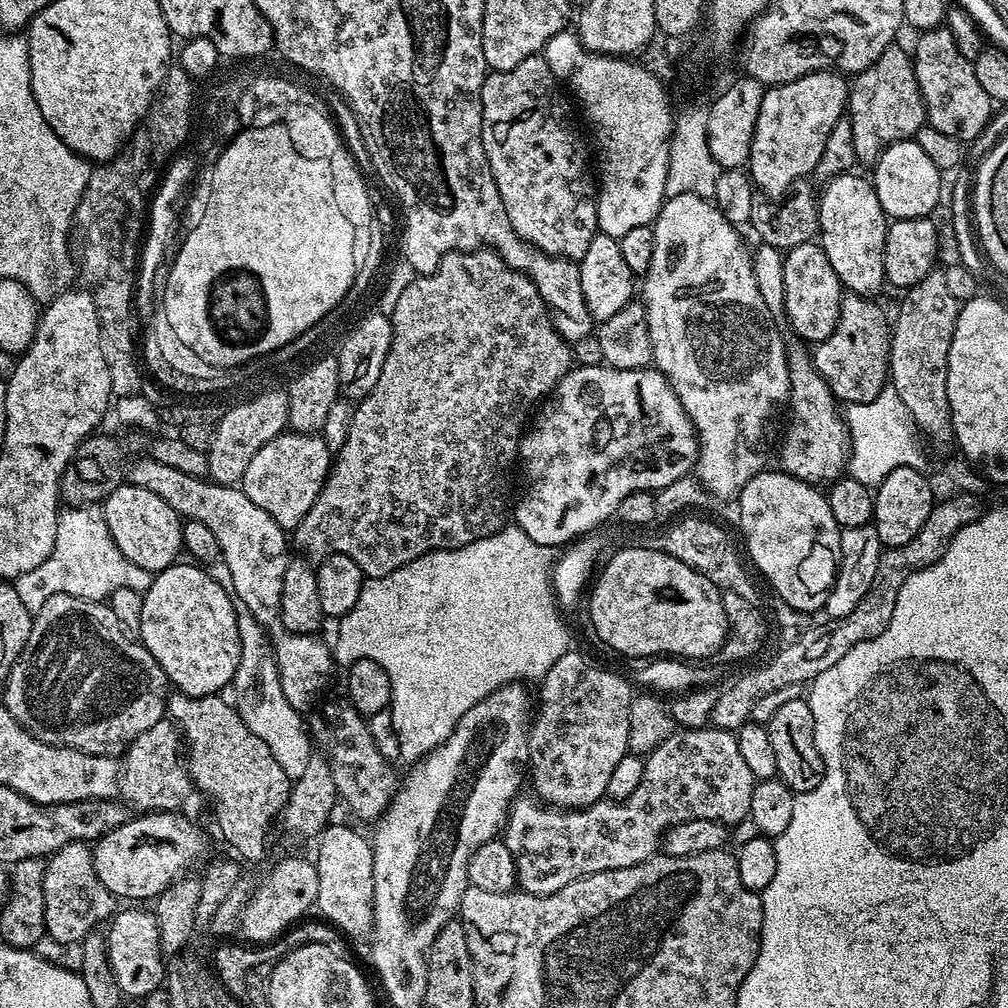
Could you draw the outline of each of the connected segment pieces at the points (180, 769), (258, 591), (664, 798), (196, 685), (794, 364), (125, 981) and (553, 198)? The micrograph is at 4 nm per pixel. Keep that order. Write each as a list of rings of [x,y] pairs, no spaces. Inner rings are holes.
[[[171,719],[154,722],[154,726],[138,734],[123,753],[118,792],[123,803],[144,814],[183,809],[180,807],[187,802],[188,795],[193,795],[194,785],[188,770],[188,756],[182,747],[182,733]]]
[[[150,456],[129,467],[128,480],[131,484],[158,494],[183,519],[202,521],[213,531],[222,562],[229,567],[234,580],[235,599],[254,616],[265,632],[271,653],[272,650],[274,652],[276,668],[281,676],[281,697],[296,711],[304,712],[308,707],[311,709],[317,703],[317,693],[327,686],[336,663],[331,647],[318,640],[320,638],[317,635],[290,632],[282,623],[282,578],[285,577],[285,568],[290,559],[286,554],[288,538],[285,529],[280,528],[274,518],[270,518],[270,514],[255,506],[241,487],[216,484],[205,477],[185,474]]]
[[[680,728],[670,738],[666,738],[666,742],[662,742],[662,746],[658,746],[653,752],[649,752],[644,761],[644,773],[642,774],[642,782],[638,786],[638,790],[634,790],[634,794],[630,794],[630,798],[622,801],[614,801],[610,799],[597,800],[595,804],[589,808],[578,808],[575,810],[565,810],[562,808],[553,808],[541,802],[535,795],[525,794],[517,795],[513,800],[511,808],[508,810],[508,818],[504,821],[502,829],[502,839],[505,846],[510,850],[510,854],[516,863],[516,883],[523,891],[534,894],[535,896],[549,896],[558,890],[562,890],[562,886],[566,886],[570,882],[574,882],[583,876],[590,874],[598,874],[606,870],[618,870],[626,866],[634,866],[642,864],[649,856],[657,855],[658,849],[662,844],[662,837],[672,825],[680,820],[695,820],[696,818],[706,818],[707,820],[716,820],[719,824],[725,826],[733,826],[739,820],[742,822],[748,820],[748,811],[750,810],[750,794],[752,793],[752,785],[754,781],[750,774],[750,769],[746,766],[745,760],[742,758],[741,751],[738,750],[738,742],[735,735],[721,728]]]
[[[177,562],[164,568],[151,577],[152,585],[143,589],[142,626],[139,641],[162,666],[168,675],[169,685],[177,693],[185,696],[215,696],[223,693],[227,684],[236,678],[240,665],[240,631],[238,630],[238,611],[233,597],[218,582],[214,582],[211,571],[195,563]]]
[[[796,348],[788,352],[788,373],[793,420],[780,448],[779,467],[807,484],[824,486],[845,475],[850,455],[848,426],[841,405],[832,395],[830,386],[826,386],[822,374],[818,374],[812,365],[811,355],[807,351]]]
[[[128,906],[123,910],[117,911],[113,915],[110,923],[107,925],[106,939],[108,941],[108,957],[110,958],[110,966],[114,970],[114,978],[118,982],[121,993],[125,997],[138,996],[145,998],[156,988],[161,987],[165,983],[166,960],[160,950],[160,931],[158,930],[158,922],[155,915],[151,911],[148,912],[144,906]]]
[[[537,54],[518,62],[514,70],[489,71],[482,86],[482,142],[492,172],[510,218],[510,226],[523,240],[551,256],[565,256],[579,262],[586,254],[592,237],[597,235],[596,193],[594,176],[588,173],[590,156],[584,153],[584,144],[576,133],[572,112],[568,109],[569,97],[562,93],[562,85],[556,79],[543,55]]]

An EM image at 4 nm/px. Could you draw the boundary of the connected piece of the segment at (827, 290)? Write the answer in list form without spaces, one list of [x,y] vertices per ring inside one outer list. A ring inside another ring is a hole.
[[[819,243],[803,244],[787,249],[784,256],[784,315],[789,324],[804,340],[825,340],[834,330],[840,317],[842,285],[830,258],[826,258]]]

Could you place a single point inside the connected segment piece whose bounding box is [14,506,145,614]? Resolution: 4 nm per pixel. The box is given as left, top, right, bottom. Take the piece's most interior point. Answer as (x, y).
(85, 562)

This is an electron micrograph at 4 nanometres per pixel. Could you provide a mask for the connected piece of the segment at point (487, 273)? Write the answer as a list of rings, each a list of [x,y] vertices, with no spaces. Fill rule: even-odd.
[[[478,248],[474,252],[451,252],[443,256],[433,272],[417,275],[410,286],[402,290],[402,298],[398,298],[398,306],[394,306],[390,319],[392,341],[382,366],[382,374],[378,374],[374,390],[370,390],[370,394],[355,405],[351,433],[354,442],[345,444],[340,452],[335,453],[328,481],[318,494],[320,500],[340,500],[340,512],[324,512],[324,520],[328,520],[332,536],[336,536],[336,552],[346,554],[346,558],[354,558],[359,567],[364,564],[361,569],[368,578],[390,574],[402,565],[414,562],[414,558],[425,556],[427,552],[436,552],[439,548],[461,548],[505,527],[504,515],[507,512],[509,515],[510,500],[508,504],[508,480],[504,477],[504,471],[517,463],[520,438],[530,413],[574,364],[573,349],[554,330],[551,315],[534,282],[513,268],[508,268],[499,254],[490,248]]]

